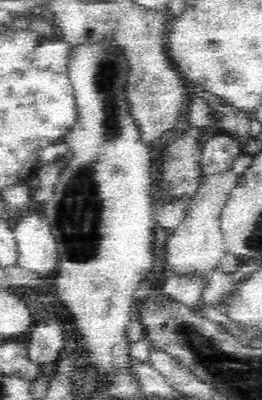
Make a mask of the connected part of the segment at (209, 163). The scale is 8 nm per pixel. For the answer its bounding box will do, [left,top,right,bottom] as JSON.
[202,131,243,175]

